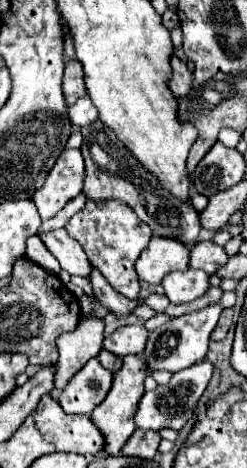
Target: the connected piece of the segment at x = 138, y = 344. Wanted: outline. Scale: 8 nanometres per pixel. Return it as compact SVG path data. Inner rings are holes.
M139 324L123 326L123 328L117 328L109 338L105 338L103 346L105 350L113 352L119 358L127 354L141 354L145 350L147 334L149 332L145 326L139 326Z

